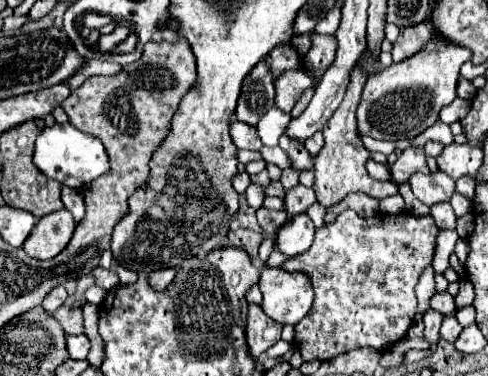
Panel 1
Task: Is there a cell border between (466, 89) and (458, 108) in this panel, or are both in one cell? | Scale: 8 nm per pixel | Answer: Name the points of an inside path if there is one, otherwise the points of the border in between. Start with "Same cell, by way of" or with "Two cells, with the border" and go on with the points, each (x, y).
Two cells, with the border (457, 96), (460, 99), (466, 100), (470, 103)

